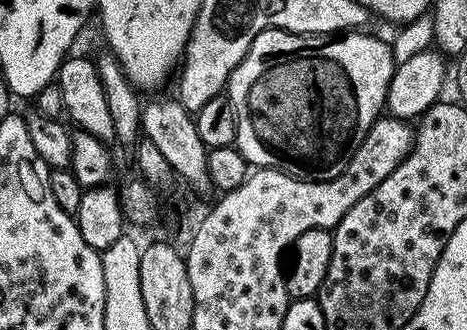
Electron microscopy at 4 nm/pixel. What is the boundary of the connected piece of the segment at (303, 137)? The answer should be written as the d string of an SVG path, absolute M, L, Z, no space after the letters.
M364 30L339 35L296 35L264 31L255 37L247 57L231 73L227 94L235 109L236 148L249 165L270 167L296 179L327 181L339 177L371 125L386 110L388 86L395 68L392 46Z

